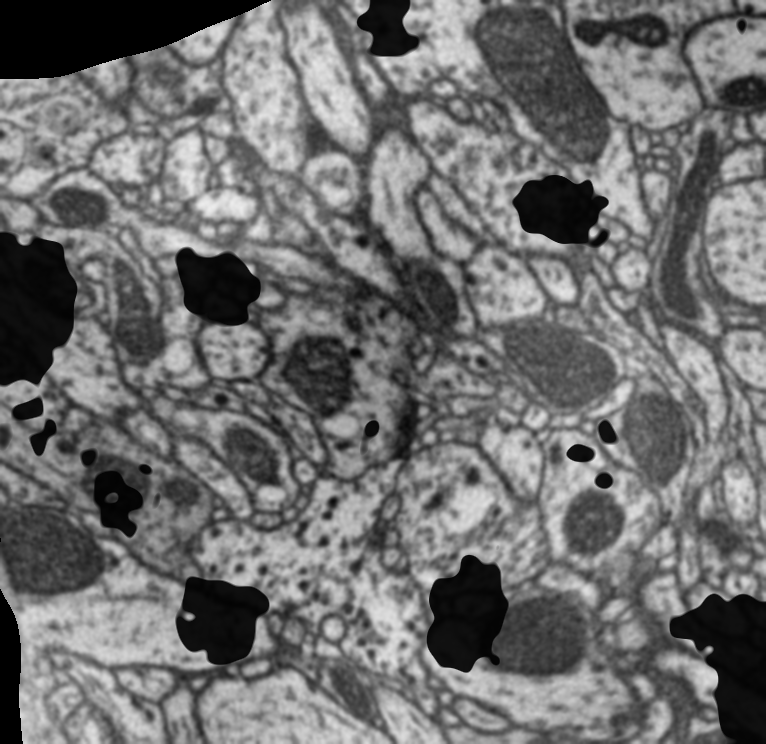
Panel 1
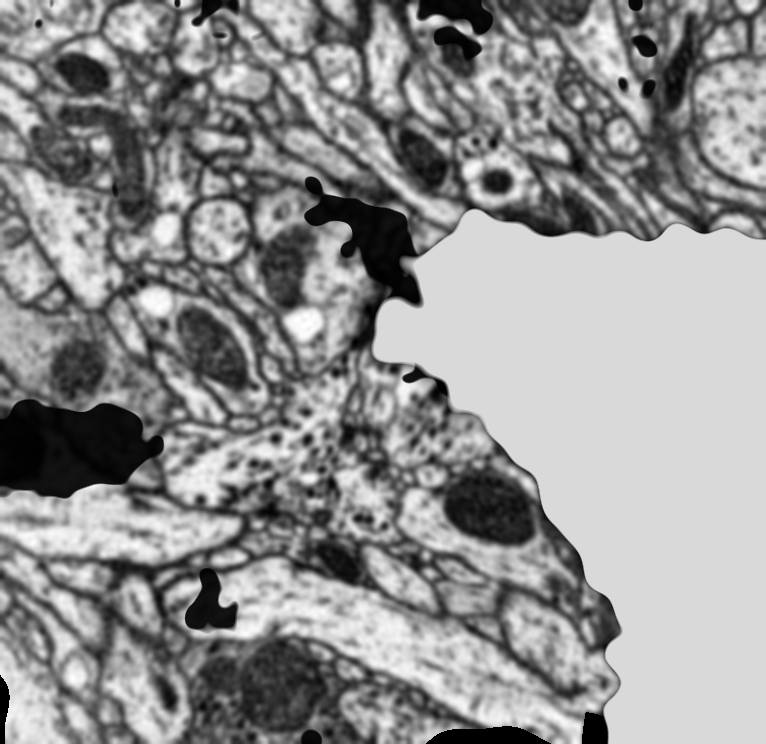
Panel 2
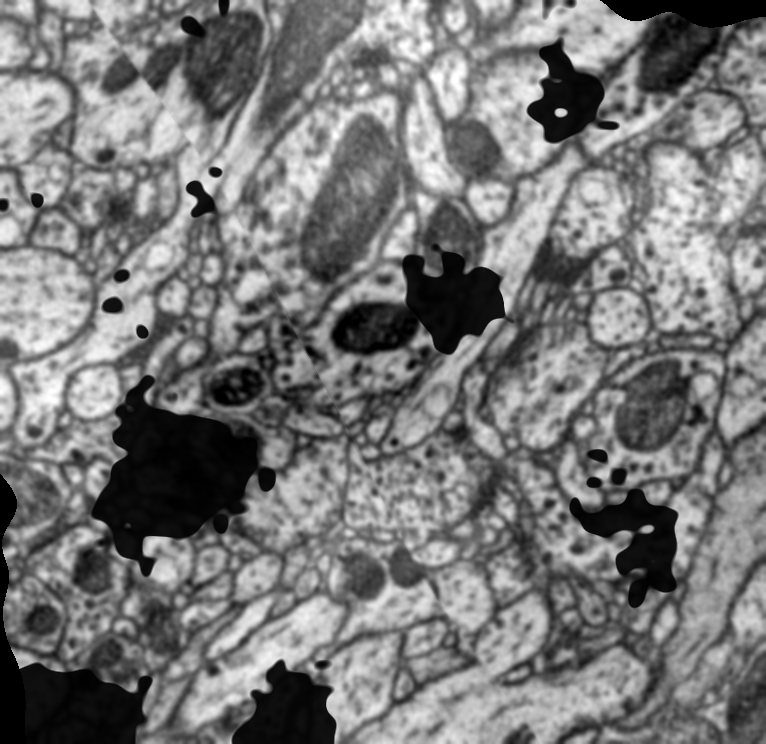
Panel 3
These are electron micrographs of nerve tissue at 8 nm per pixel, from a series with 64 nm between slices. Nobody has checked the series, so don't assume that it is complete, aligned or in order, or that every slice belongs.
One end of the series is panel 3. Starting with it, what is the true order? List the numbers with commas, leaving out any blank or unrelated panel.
3, 2, 1

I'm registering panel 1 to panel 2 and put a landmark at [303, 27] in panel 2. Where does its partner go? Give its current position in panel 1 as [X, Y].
[300, 137]

